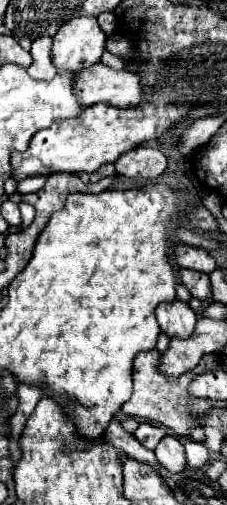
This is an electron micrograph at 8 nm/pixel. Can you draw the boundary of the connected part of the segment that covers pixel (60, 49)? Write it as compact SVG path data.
M77 16L65 22L53 36L51 60L55 68L79 72L101 60L107 36L95 16Z

